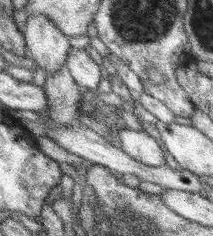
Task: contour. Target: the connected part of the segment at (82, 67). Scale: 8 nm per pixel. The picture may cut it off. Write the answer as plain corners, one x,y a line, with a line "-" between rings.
71,48
64,60
64,66
80,89
96,90
100,81
100,69
86,51

